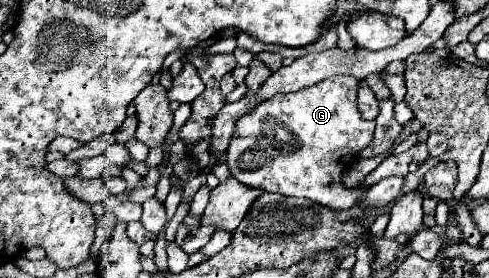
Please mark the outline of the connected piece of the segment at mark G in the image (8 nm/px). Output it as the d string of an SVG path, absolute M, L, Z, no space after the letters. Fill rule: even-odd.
M339 74L297 92L275 94L273 98L257 104L249 114L243 114L235 122L235 132L227 148L227 166L231 176L249 188L261 188L285 196L303 196L335 210L351 210L353 206L361 206L359 202L367 194L367 186L345 188L341 184L343 170L355 160L357 152L369 144L375 128L375 122L363 120L357 110L357 90L359 82L353 76Z

